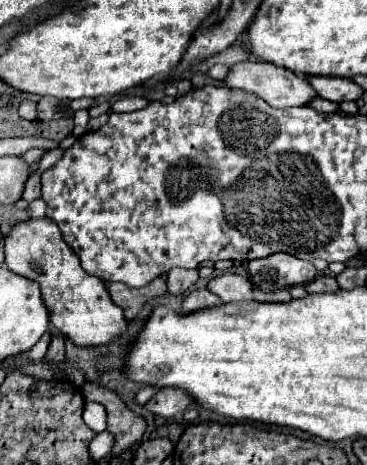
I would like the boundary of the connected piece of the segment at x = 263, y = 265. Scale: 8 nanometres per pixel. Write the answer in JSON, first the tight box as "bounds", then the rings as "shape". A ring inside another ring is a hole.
{"bounds":[249,252,317,292],"shape":[[[279,252],[279,254],[271,254],[269,258],[251,260],[249,274],[251,274],[251,282],[257,288],[269,292],[269,290],[281,290],[299,284],[309,284],[317,276],[317,270],[307,260],[299,260],[291,254]]]}

